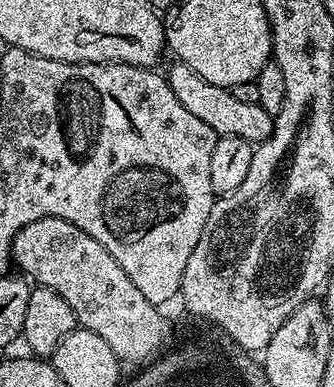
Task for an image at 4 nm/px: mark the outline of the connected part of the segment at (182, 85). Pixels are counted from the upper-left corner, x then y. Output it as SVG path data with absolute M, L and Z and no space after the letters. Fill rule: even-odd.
M179 61L173 62L173 67L166 71L166 78L170 89L174 89L174 97L182 101L182 105L194 117L199 117L214 133L219 137L242 137L248 143L259 145L265 143L272 136L272 114L266 109L262 109L260 103L249 105L241 100L235 99L231 89L219 87L206 77L198 77L185 63Z

